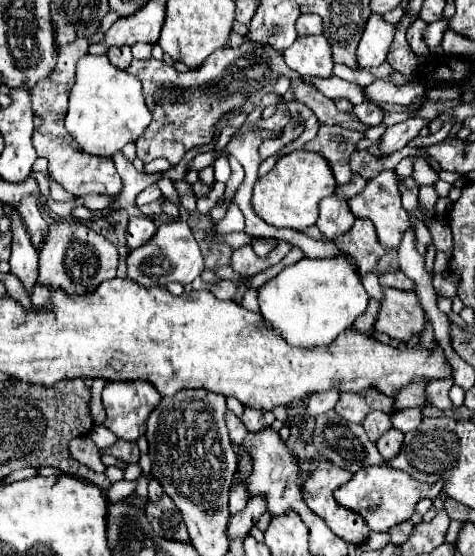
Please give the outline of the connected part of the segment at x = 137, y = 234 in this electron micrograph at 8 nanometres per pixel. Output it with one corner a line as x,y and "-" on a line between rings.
145,215
131,217
129,223
127,223
127,233
125,233
127,245
139,247
141,243
145,243
145,239
153,237
153,231
157,231
157,227
155,227
151,217
145,217

